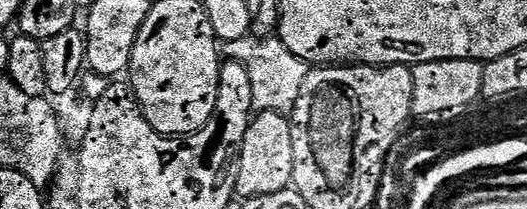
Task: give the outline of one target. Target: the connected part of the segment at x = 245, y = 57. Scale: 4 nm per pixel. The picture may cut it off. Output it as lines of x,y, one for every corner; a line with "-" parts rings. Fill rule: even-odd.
256,35
226,45
227,56
243,65
250,77
253,91
253,108
259,111
291,114
305,79
310,72
309,64
297,58
279,38
260,39

